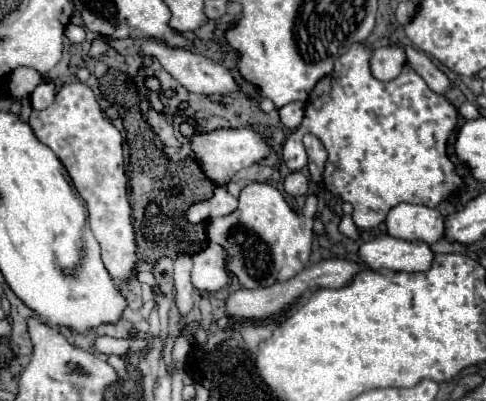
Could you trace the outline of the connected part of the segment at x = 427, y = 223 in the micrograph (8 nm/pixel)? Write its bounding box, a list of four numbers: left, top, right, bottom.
[385,204,445,244]

